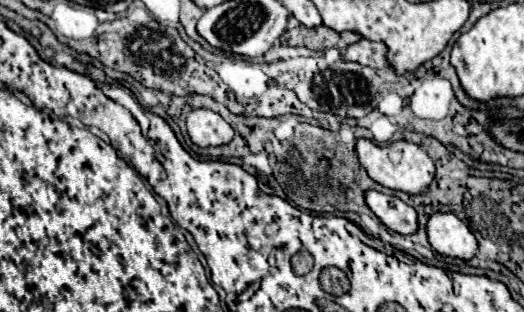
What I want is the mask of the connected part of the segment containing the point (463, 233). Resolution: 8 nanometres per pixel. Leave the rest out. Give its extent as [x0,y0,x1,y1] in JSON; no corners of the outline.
[428,214,478,262]

